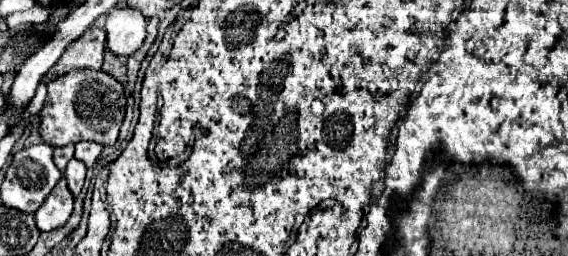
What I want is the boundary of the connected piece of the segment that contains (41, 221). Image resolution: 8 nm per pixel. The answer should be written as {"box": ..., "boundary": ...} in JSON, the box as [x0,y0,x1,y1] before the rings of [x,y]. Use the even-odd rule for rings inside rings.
{"box":[35,178,73,230],"boundary":[[[61,178],[51,194],[43,200],[41,208],[35,212],[35,224],[39,230],[55,230],[73,212],[73,194],[69,194],[69,188],[65,184],[65,178]]]}

